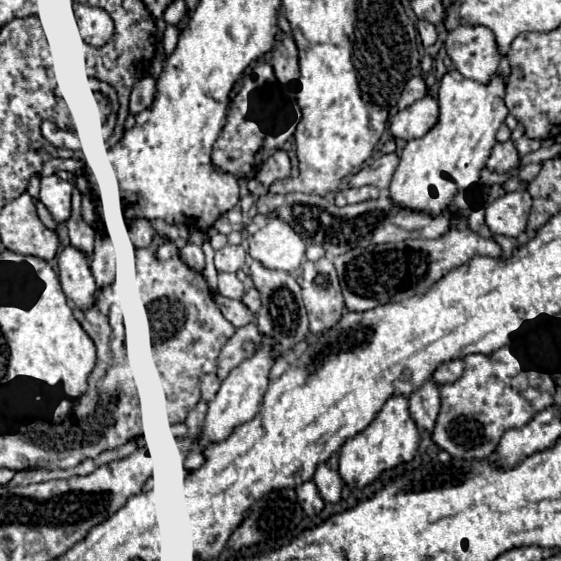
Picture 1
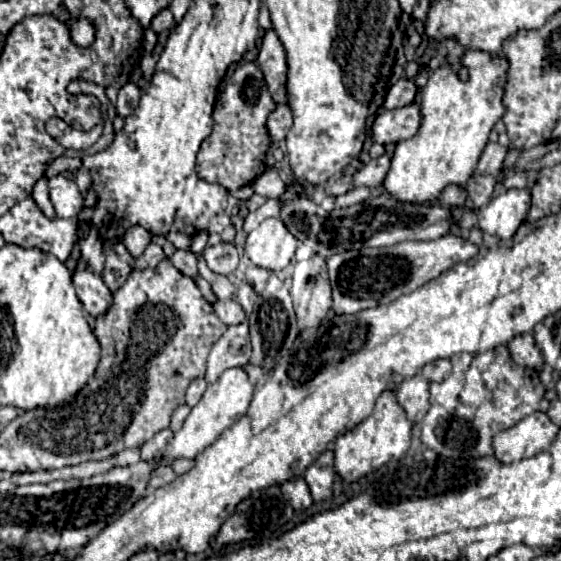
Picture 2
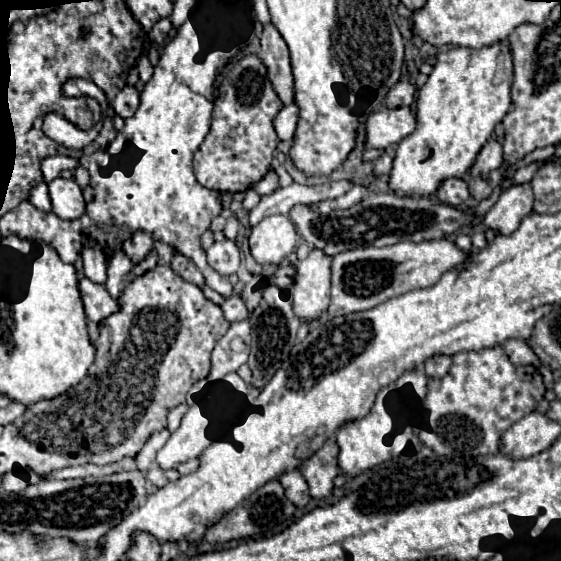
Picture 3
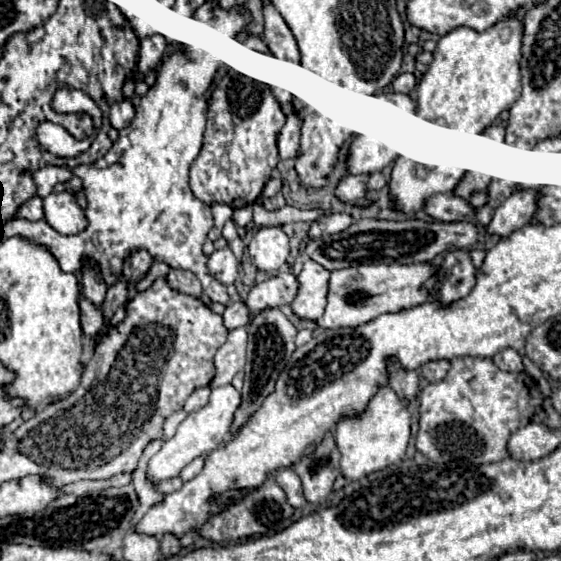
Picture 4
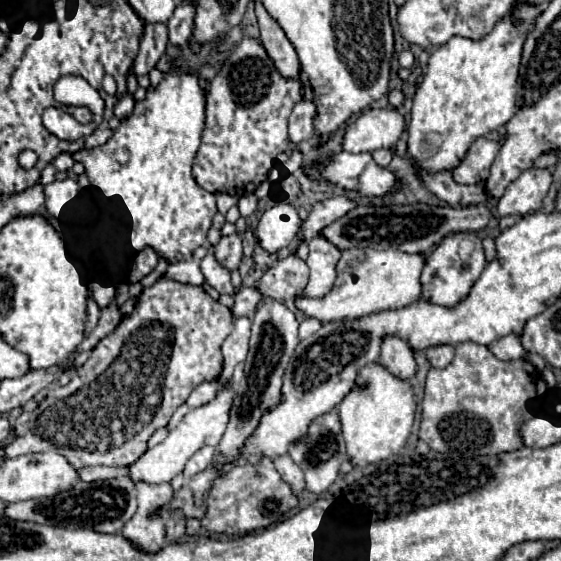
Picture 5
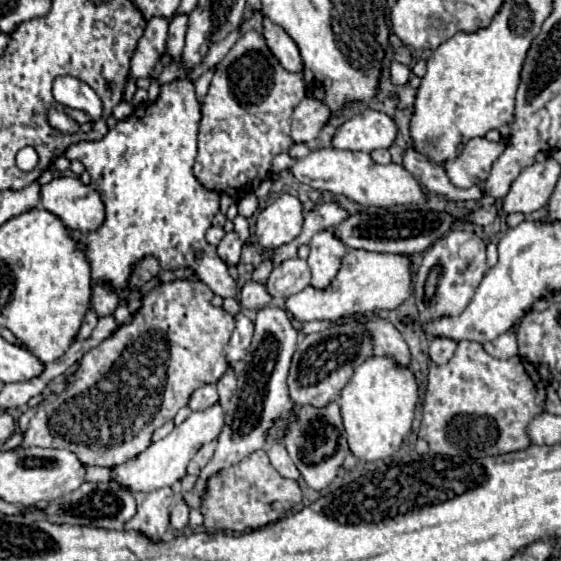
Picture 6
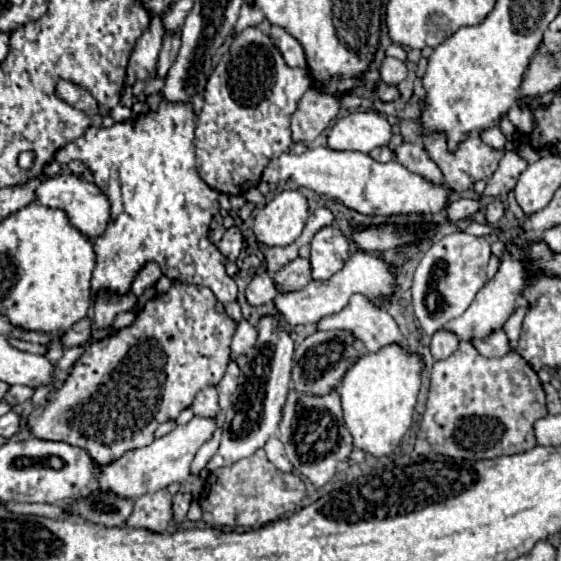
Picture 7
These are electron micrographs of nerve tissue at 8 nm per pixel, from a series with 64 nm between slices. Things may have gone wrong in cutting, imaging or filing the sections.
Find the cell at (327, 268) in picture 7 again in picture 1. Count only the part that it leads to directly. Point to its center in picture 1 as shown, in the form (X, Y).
(322, 289)

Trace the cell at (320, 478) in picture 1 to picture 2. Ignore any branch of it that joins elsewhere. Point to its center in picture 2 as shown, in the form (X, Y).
(320, 475)

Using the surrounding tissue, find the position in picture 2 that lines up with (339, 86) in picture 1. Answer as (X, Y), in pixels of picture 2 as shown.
(324, 89)

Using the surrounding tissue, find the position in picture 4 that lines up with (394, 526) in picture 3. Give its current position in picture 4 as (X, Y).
(391, 536)

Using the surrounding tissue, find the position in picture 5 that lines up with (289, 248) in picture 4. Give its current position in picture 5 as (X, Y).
(295, 231)

